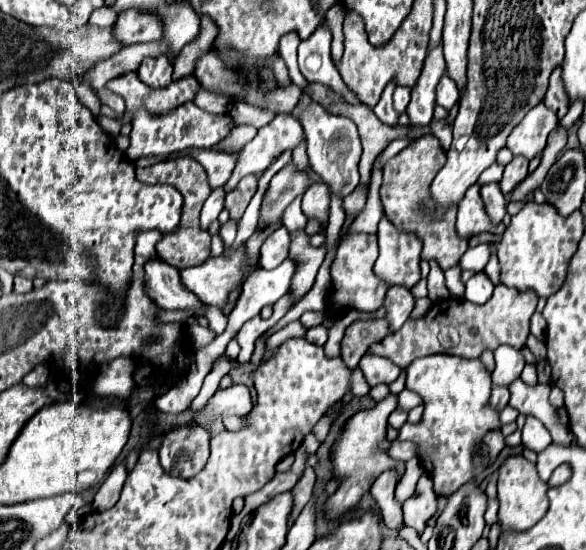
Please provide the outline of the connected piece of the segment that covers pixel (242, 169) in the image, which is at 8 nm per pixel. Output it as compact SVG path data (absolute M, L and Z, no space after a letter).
M276 114L276 118L260 128L256 138L244 146L244 152L240 154L240 160L236 160L236 168L224 190L230 192L236 188L246 174L262 174L286 150L294 150L302 142L306 142L306 136L298 120L290 114Z

